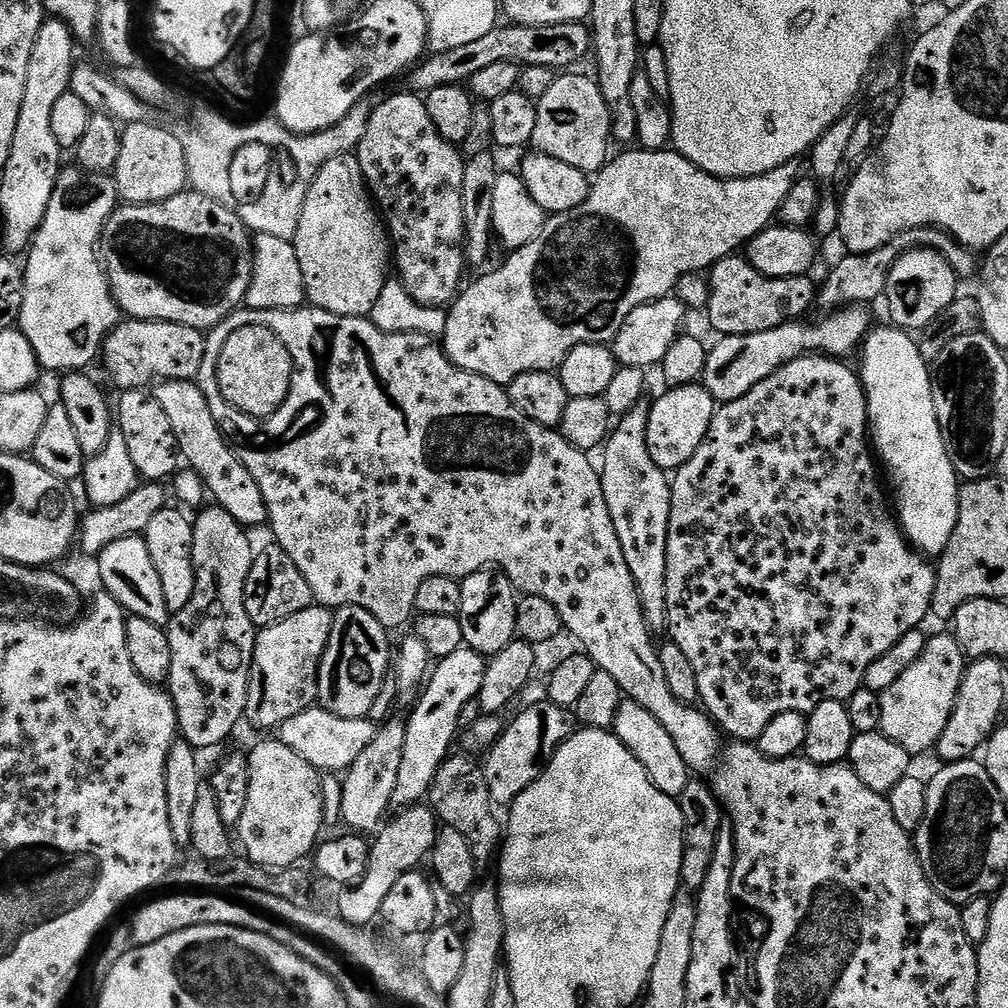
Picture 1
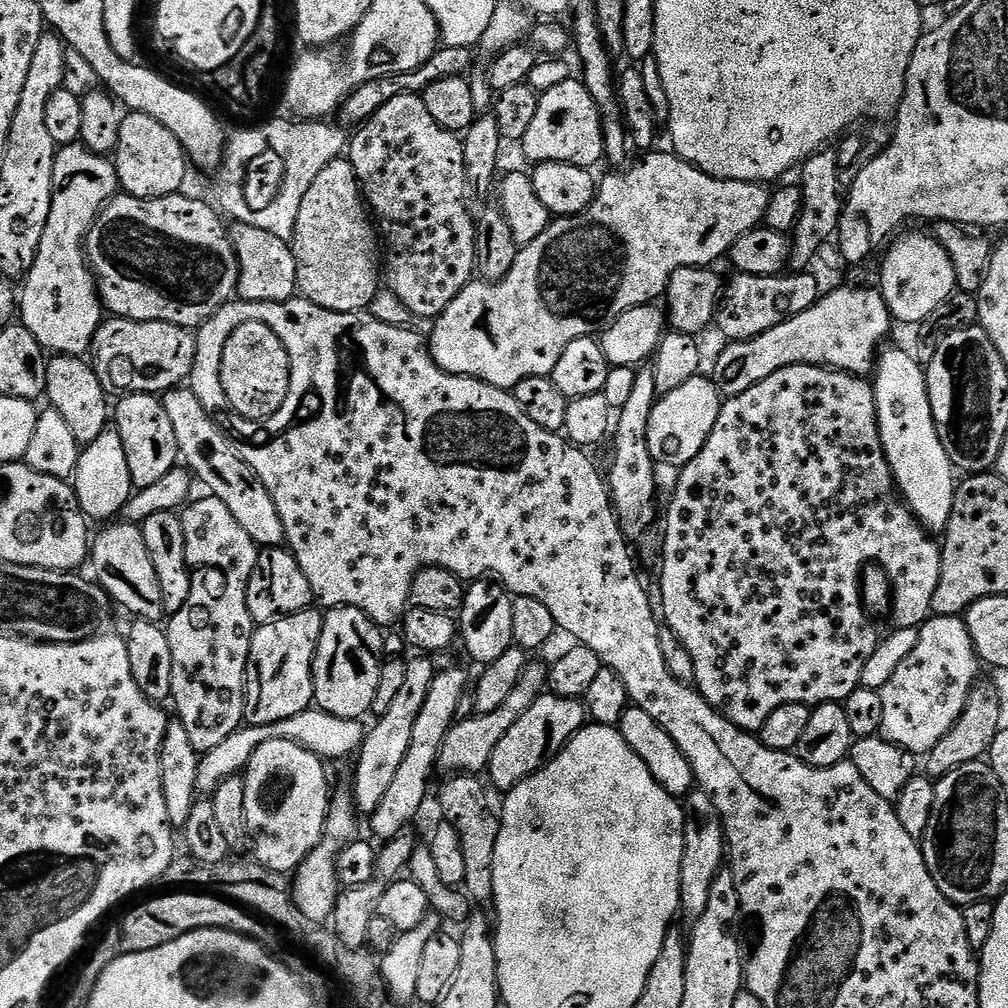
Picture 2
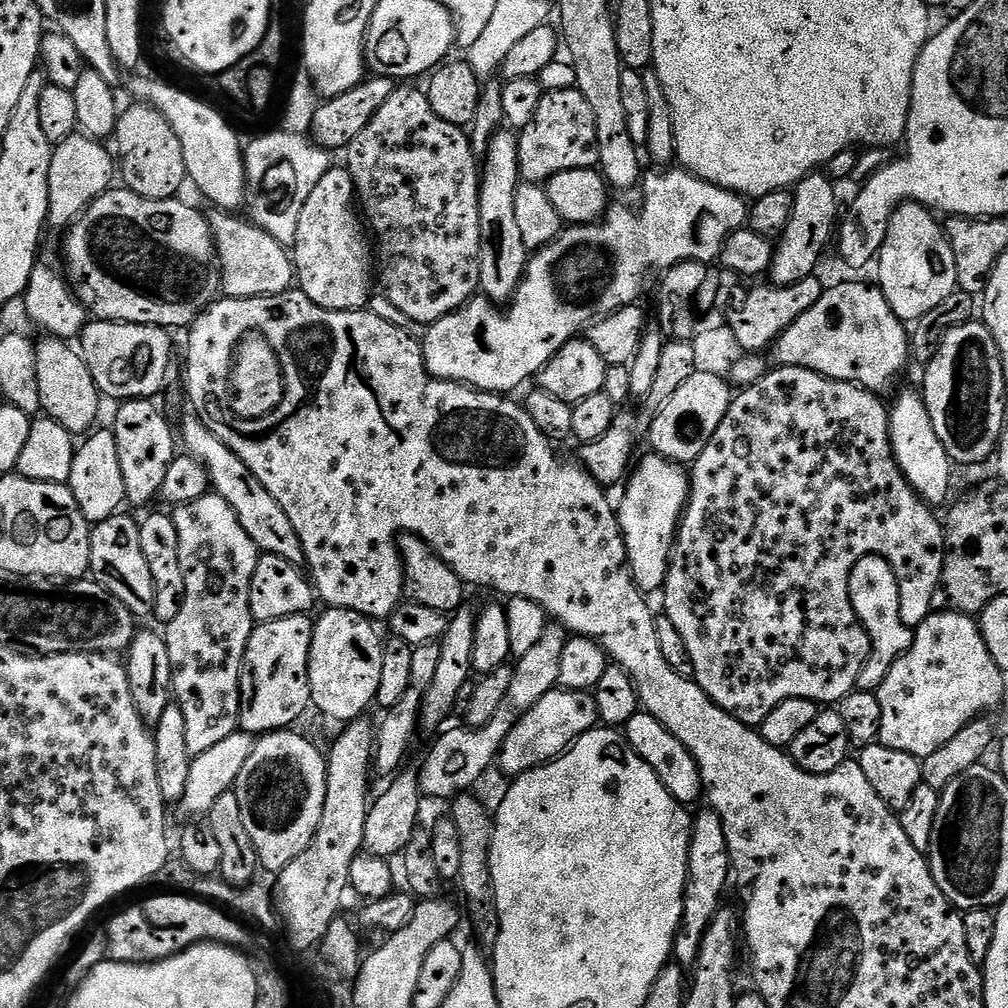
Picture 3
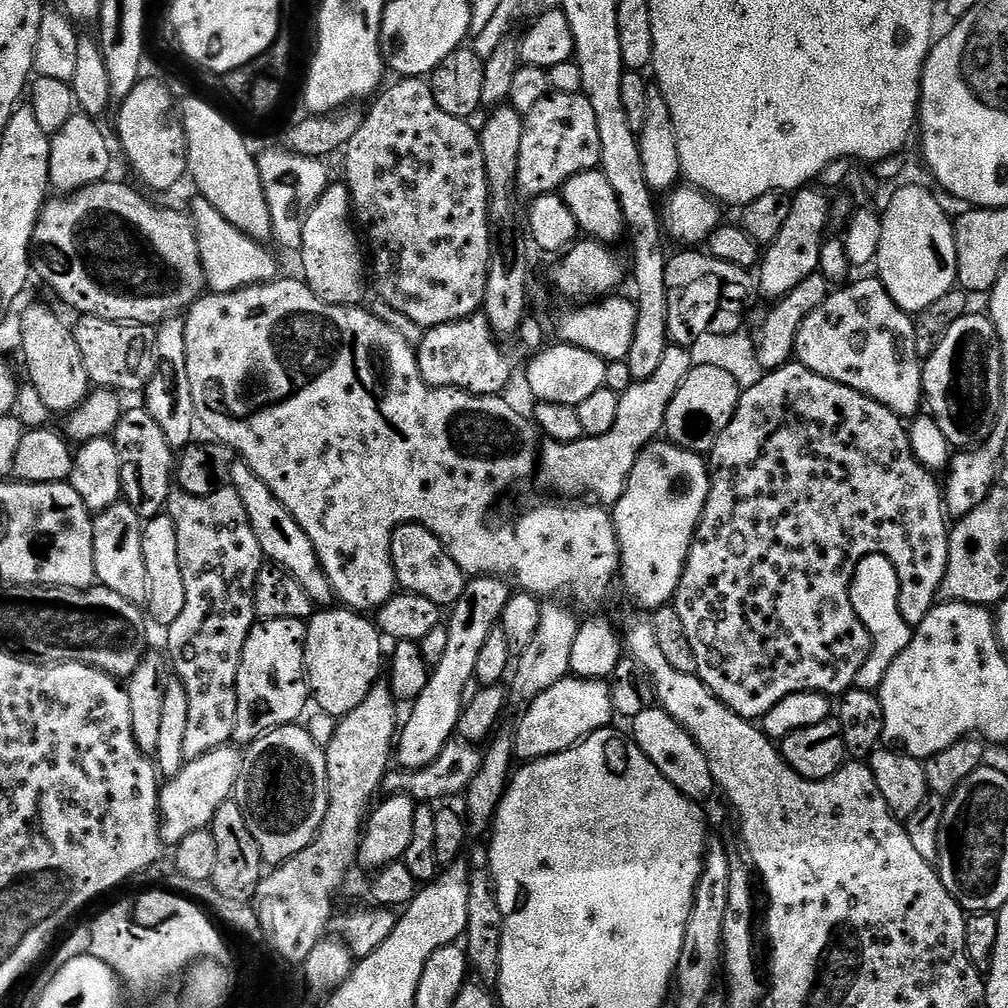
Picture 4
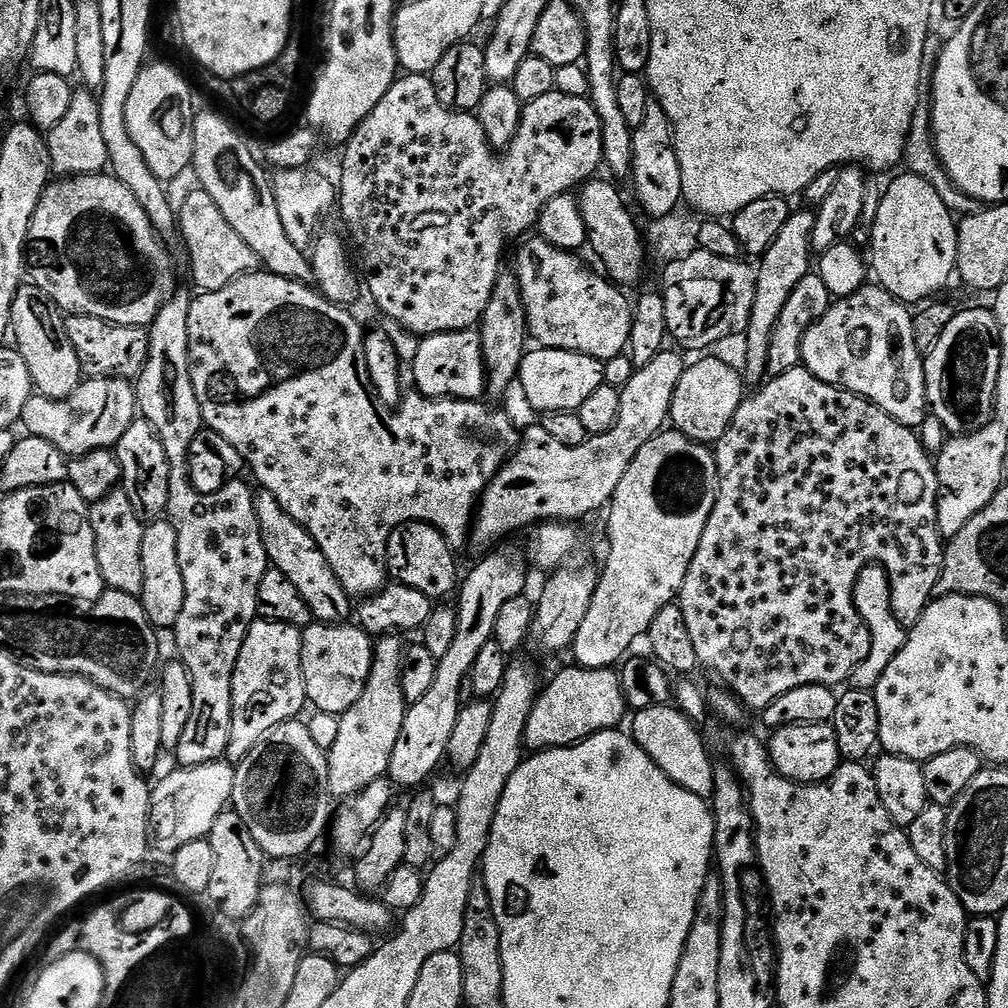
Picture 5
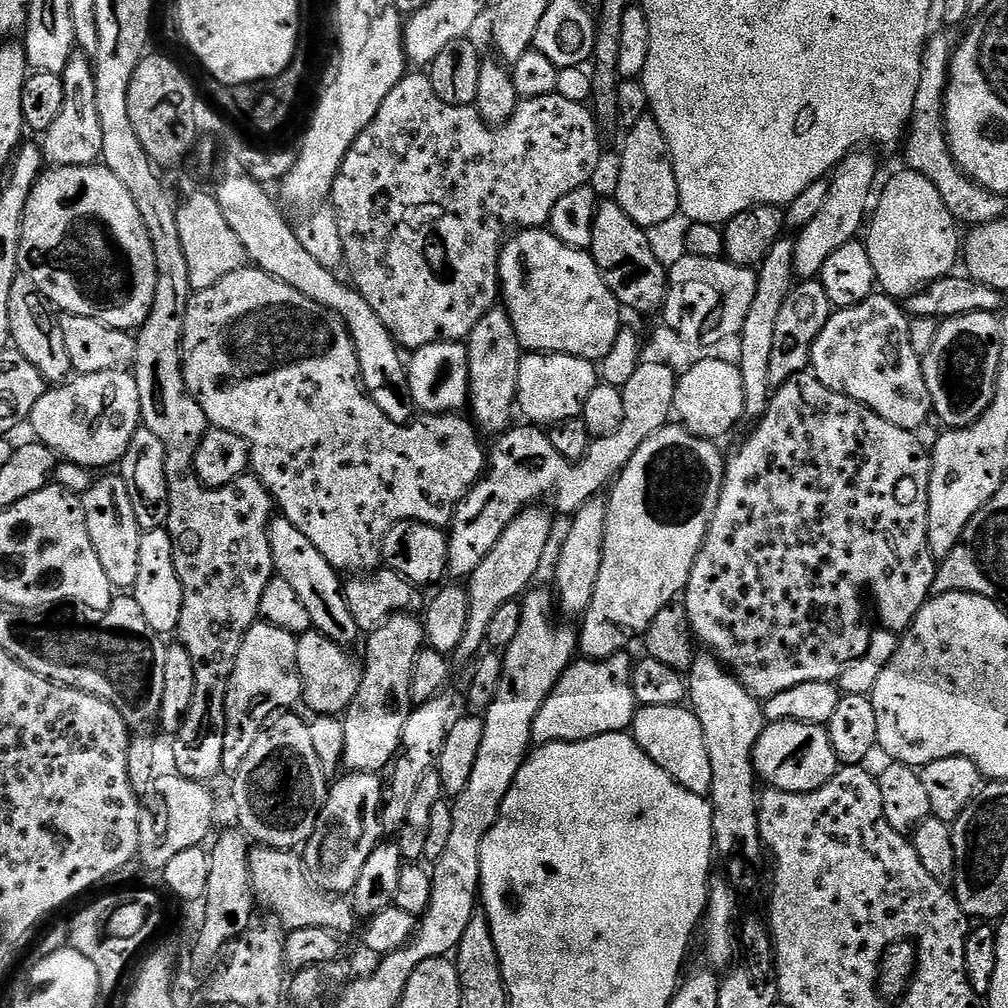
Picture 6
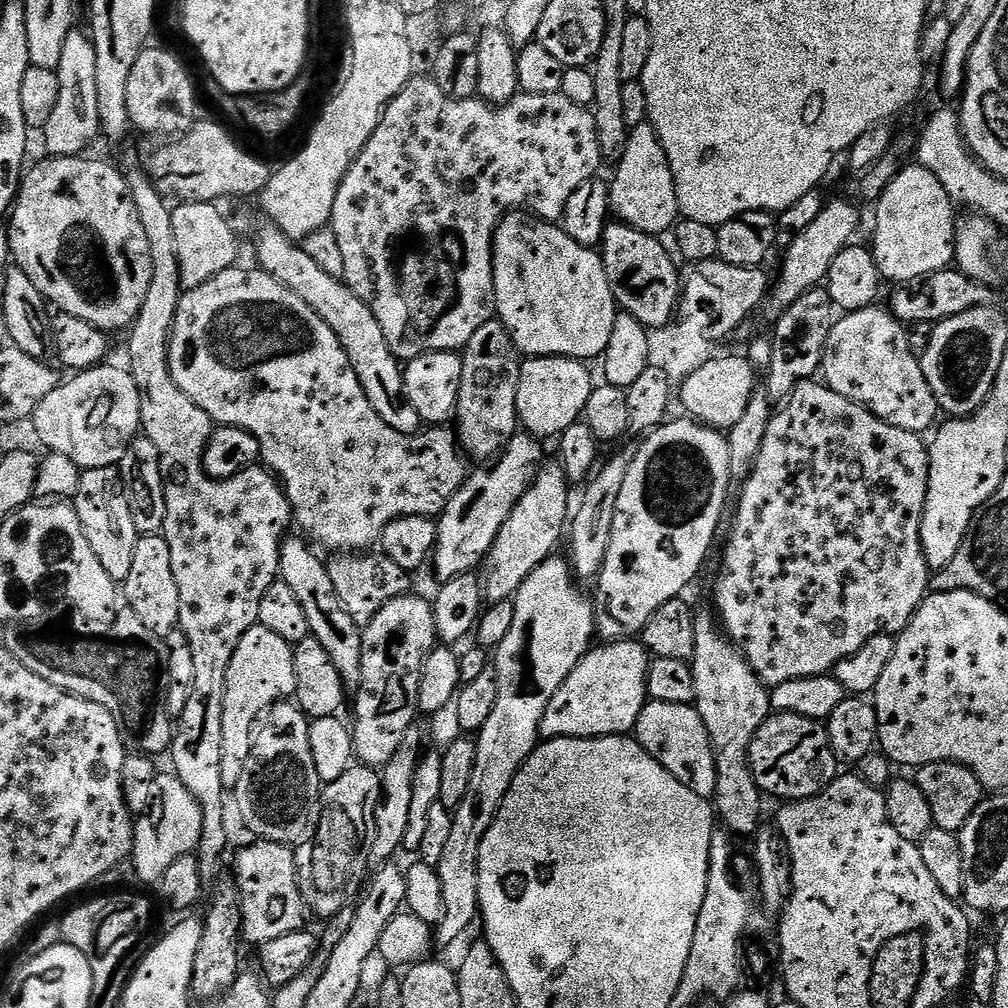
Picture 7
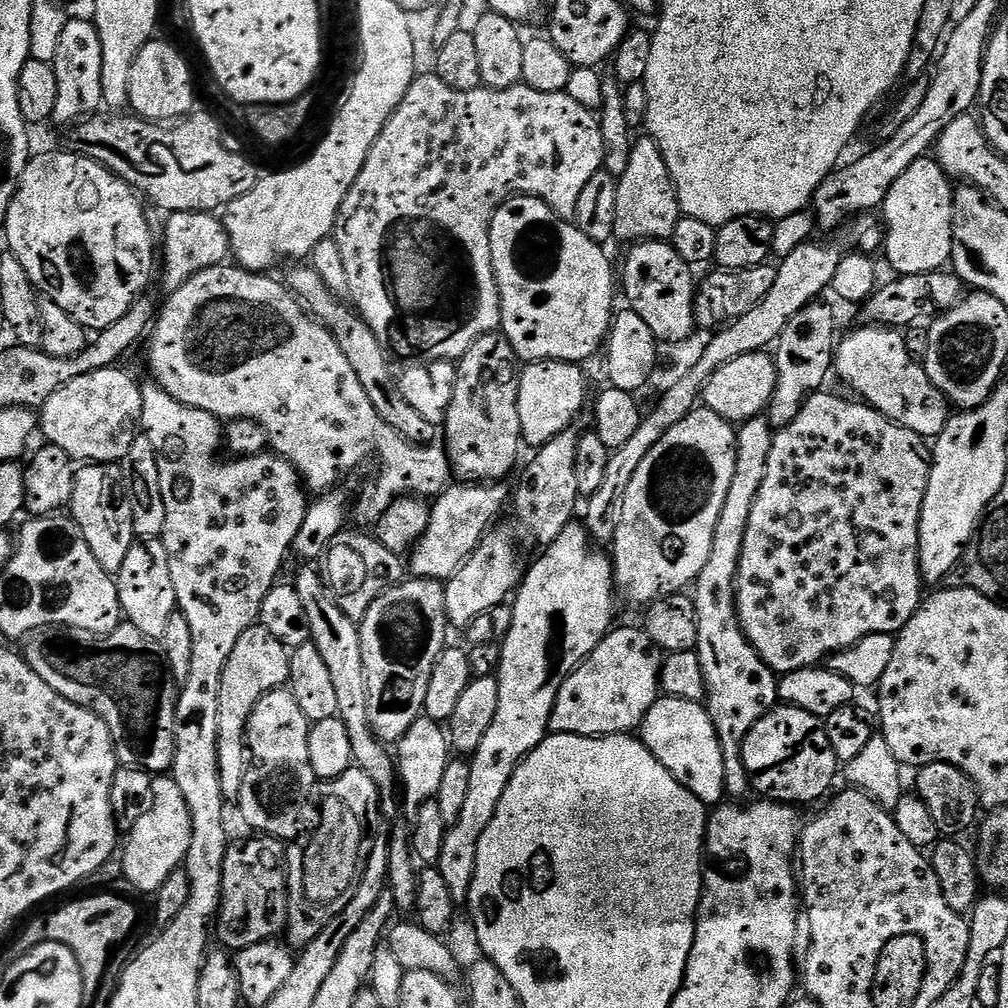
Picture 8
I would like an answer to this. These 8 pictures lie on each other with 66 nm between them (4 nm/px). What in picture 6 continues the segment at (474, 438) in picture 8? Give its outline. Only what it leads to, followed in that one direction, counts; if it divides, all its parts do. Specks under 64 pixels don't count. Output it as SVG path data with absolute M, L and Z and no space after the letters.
M493 306L474 326L466 341L468 346L468 402L470 419L481 433L503 434L513 423L518 390L518 366L522 349L508 309Z

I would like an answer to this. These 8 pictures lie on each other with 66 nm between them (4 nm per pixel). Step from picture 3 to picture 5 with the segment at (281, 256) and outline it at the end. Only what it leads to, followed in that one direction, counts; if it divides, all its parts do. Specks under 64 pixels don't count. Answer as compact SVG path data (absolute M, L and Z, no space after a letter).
M199 186L193 189L193 192L178 204L178 236L184 239L184 248L188 251L188 264L192 267L192 280L197 284L197 289L200 292L222 290L222 286L230 286L230 282L234 282L246 272L253 271L258 261L254 250L246 246L246 241L234 231L234 226L230 226L230 222L222 218L222 210L214 206L214 198L210 198L210 194L206 194Z

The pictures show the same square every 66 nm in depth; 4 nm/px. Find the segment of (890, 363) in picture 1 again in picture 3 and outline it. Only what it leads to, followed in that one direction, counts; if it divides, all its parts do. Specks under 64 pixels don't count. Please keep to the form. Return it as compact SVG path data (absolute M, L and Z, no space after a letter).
M919 391L904 392L896 401L891 401L888 421L892 449L898 466L904 471L904 477L925 502L939 506L952 488L954 465L949 460L938 434L934 434L934 422L930 422L930 414L924 405L923 395Z

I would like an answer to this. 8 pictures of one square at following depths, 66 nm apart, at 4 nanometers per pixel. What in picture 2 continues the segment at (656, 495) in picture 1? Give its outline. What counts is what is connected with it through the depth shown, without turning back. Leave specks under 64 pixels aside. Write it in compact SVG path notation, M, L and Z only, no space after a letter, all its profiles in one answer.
M641 367L634 378L634 390L631 391L630 398L618 410L618 419L614 424L614 435L610 440L612 465L609 466L608 472L606 468L606 483L608 491L612 493L612 506L616 509L616 519L620 522L622 534L625 540L633 545L640 544L647 538L648 531L651 530L652 523L656 520L656 471L658 471L658 465L650 454L648 427L650 426L650 414L654 410L657 399L656 379L652 373L652 368Z

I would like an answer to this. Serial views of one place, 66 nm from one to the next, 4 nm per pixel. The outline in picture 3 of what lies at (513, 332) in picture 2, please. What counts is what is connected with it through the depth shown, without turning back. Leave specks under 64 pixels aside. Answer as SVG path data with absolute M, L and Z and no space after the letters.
M679 166L671 170L652 171L656 172L643 177L644 205L637 212L624 204L613 203L595 224L565 227L546 247L533 251L528 269L507 310L501 310L491 300L473 298L456 312L446 314L446 318L427 325L425 332L428 333L422 336L422 343L428 373L440 380L466 384L479 392L512 394L531 376L532 379L539 377L546 362L550 362L550 358L554 358L566 342L587 333L597 320L637 303L651 272L663 273L686 260L715 261L724 248L726 238L747 225L750 204L739 192L700 180L694 173L686 172Z

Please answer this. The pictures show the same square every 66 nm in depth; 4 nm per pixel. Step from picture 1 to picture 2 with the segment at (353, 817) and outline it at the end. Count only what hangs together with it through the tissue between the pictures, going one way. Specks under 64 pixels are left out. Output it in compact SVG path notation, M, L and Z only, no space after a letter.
M416 654L416 657L407 659L406 677L397 697L390 702L386 714L377 717L374 728L365 733L356 759L356 772L352 782L353 796L357 811L363 815L371 815L380 804L384 794L391 785L406 753L410 748L411 735L414 732L414 723L421 714L422 706L425 705L426 695L436 676L438 666L431 661L429 655Z

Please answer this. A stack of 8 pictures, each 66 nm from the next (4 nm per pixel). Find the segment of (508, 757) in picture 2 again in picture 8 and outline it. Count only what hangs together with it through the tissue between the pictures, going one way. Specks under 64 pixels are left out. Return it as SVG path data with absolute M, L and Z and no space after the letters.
M613 627L604 641L562 682L548 723L549 733L579 736L632 734L661 695L661 653L639 627Z

